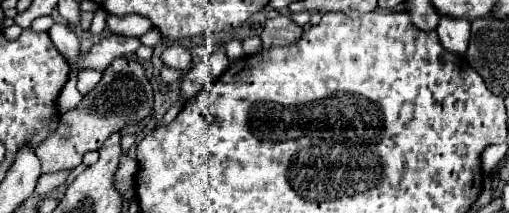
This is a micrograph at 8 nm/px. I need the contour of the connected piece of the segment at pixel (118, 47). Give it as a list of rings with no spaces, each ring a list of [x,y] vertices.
[[[108,35],[104,37],[98,45],[94,45],[90,49],[90,53],[86,55],[80,55],[80,61],[78,61],[78,69],[84,69],[84,67],[92,67],[92,69],[98,69],[98,71],[104,71],[110,61],[114,61],[116,57],[122,57],[124,53],[124,41],[132,41],[128,37],[122,37],[122,35]]]

